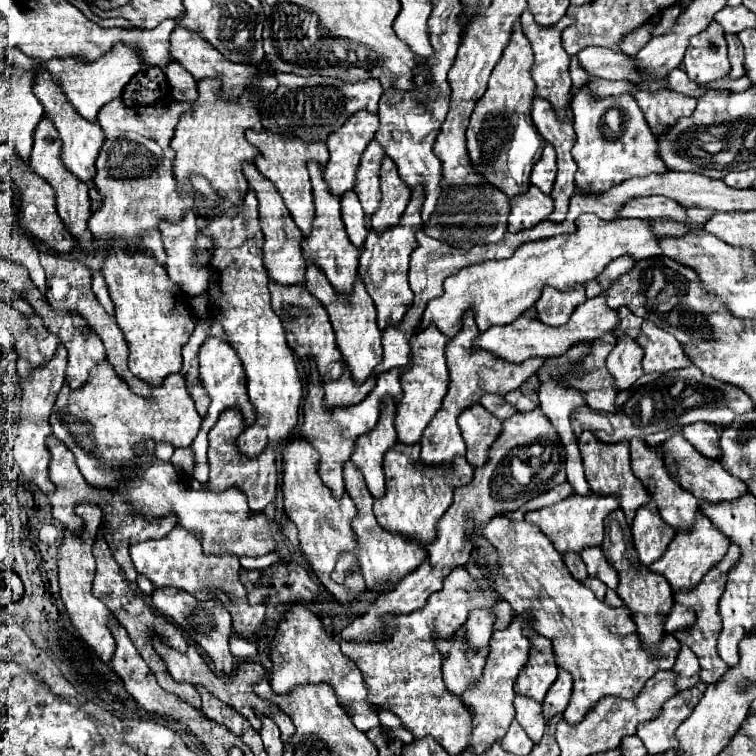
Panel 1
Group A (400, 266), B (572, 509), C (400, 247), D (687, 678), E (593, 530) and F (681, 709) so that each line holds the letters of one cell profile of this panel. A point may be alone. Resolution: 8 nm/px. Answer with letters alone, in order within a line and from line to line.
A C
B E
D
F

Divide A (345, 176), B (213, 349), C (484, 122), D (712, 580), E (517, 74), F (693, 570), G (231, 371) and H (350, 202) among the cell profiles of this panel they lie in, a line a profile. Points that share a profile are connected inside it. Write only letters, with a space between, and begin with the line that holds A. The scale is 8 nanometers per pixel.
A
B G
C E
D
F
H

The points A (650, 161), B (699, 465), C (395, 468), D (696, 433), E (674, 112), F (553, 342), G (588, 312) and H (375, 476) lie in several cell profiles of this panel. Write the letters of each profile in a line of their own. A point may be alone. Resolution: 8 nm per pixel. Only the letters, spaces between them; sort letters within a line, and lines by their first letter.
A
B
C
D
E
F G
H

